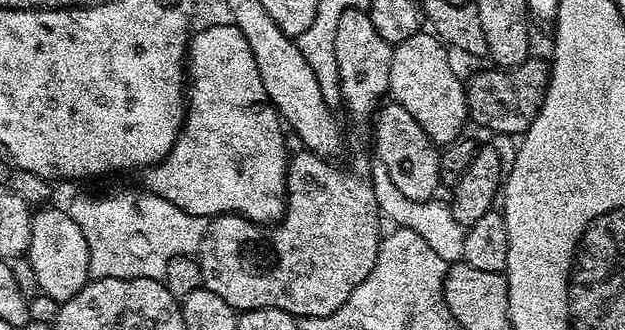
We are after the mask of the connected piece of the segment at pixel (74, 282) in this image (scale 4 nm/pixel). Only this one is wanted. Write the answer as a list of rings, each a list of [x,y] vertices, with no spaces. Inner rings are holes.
[[[44,206],[36,210],[31,217],[31,240],[25,258],[33,265],[40,292],[59,304],[69,301],[91,279],[89,269],[89,245],[81,233],[81,225],[73,221],[62,206]],[[44,210],[44,211],[43,211]]]

